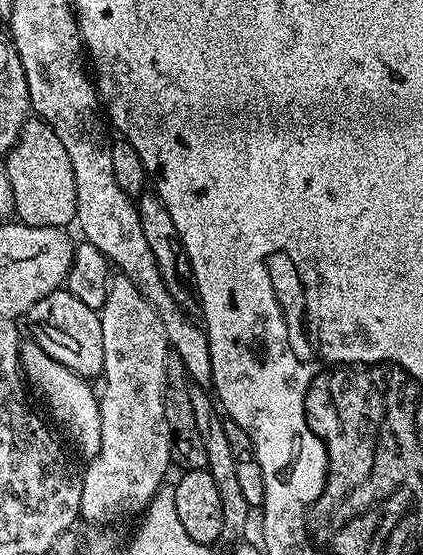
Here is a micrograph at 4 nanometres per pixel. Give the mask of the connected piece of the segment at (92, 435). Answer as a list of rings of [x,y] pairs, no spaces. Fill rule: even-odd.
[[[33,341],[23,342],[21,361],[22,373],[29,390],[46,402],[51,415],[49,418],[54,418],[70,434],[71,441],[84,454],[90,455],[86,457],[96,457],[102,448],[102,417],[98,408],[99,396],[95,388],[94,391],[90,388],[91,380],[77,375],[72,369],[68,369],[68,365],[60,365],[60,361],[52,361],[52,357],[48,357],[48,353],[44,353],[44,349],[40,349],[40,345]]]

